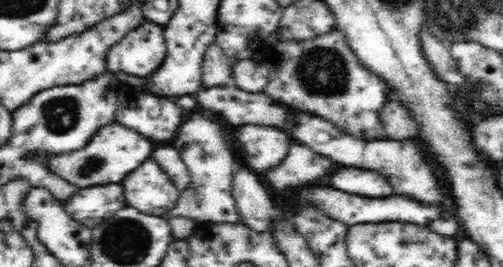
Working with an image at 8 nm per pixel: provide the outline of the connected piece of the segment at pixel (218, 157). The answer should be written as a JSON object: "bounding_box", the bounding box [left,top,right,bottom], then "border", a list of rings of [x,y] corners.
{"bounding_box":[164,112,242,226],"border":[[[200,112],[192,114],[184,124],[180,124],[172,146],[180,153],[190,171],[191,184],[189,191],[181,192],[176,206],[164,217],[170,220],[172,216],[187,216],[199,226],[209,223],[242,223],[242,216],[239,215],[231,191],[238,161],[232,158],[220,126]]]}

